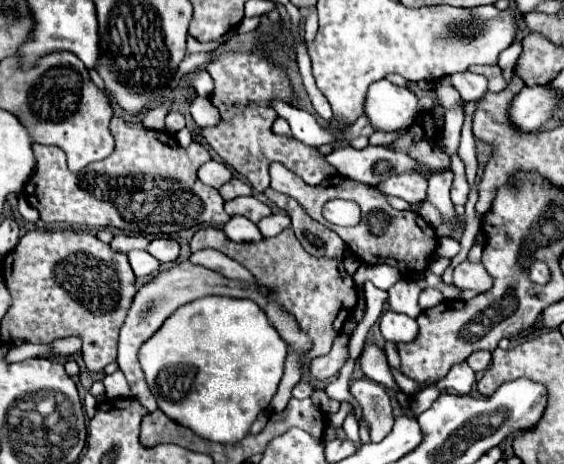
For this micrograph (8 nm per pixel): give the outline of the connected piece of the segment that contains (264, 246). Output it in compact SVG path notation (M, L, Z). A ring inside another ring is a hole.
M206 227L194 233L192 237L192 251L198 249L216 249L226 253L230 259L242 263L254 279L258 279L258 285L264 287L276 287L278 292L271 292L270 298L277 303L282 303L290 313L296 315L300 327L310 335L314 341L314 347L310 351L310 359L322 357L332 349L334 339L340 335L344 323L350 319L356 303L358 303L358 291L354 279L344 271L342 259L318 259L312 257L302 249L298 243L294 231L288 227L276 237L260 239L258 243L234 243L226 239L224 231L218 227Z

